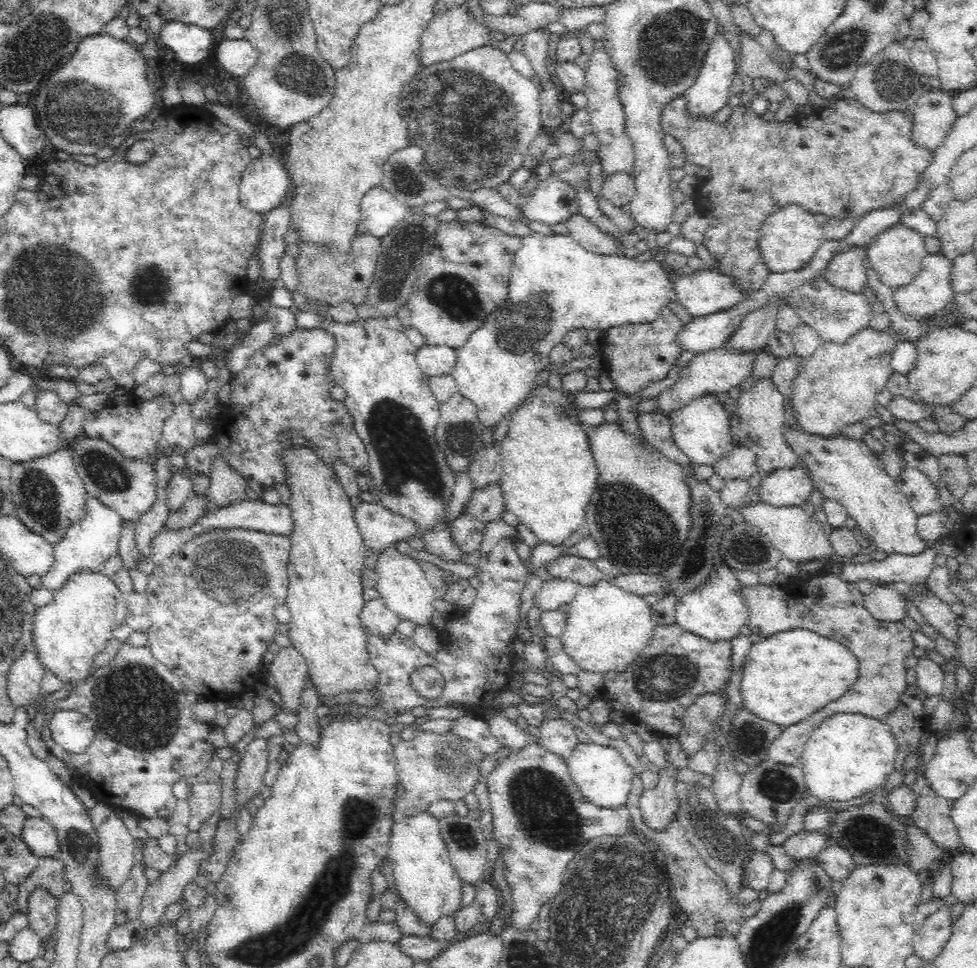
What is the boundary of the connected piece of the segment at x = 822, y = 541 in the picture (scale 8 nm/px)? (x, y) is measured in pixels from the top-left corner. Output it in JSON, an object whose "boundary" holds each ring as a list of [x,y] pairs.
{"boundary":[[[764,500],[756,502],[756,504],[744,502],[739,507],[738,514],[742,518],[742,523],[758,529],[767,538],[767,541],[782,553],[783,558],[800,563],[809,560],[823,561],[834,557],[828,540],[827,528],[813,522],[802,508],[774,506]]]}

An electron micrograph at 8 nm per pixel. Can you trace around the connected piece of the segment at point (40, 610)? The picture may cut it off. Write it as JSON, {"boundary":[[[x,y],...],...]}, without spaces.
{"boundary":[[[91,568],[73,572],[65,581],[61,588],[53,591],[51,604],[37,607],[33,642],[44,668],[52,669],[62,682],[80,681],[94,668],[92,659],[105,649],[114,628],[125,622],[125,594],[108,574]]]}

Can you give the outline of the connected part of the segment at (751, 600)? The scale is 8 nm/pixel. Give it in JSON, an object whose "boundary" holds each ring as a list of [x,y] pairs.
{"boundary":[[[818,570],[803,577],[789,578],[784,584],[756,584],[744,586],[738,582],[738,599],[748,611],[745,625],[759,637],[766,638],[779,632],[806,629],[827,636],[845,646],[858,663],[858,678],[848,690],[824,708],[804,720],[783,727],[776,740],[770,744],[769,758],[785,764],[799,764],[806,742],[818,725],[837,712],[855,712],[877,717],[890,716],[901,702],[909,685],[906,683],[906,660],[914,654],[916,646],[913,629],[904,623],[878,620],[865,607],[865,595],[856,583],[837,576],[834,572]]]}

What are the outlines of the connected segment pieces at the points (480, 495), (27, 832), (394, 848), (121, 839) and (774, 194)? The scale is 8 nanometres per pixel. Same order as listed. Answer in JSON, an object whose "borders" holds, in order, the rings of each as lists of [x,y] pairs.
{"borders":[[[[501,482],[488,484],[480,490],[476,490],[468,504],[466,514],[479,520],[488,520],[489,522],[498,522],[500,514],[505,510],[505,500],[501,488]]],[[[28,818],[21,837],[36,857],[56,857],[59,854],[57,832],[51,823],[44,818]]],[[[432,812],[408,815],[393,825],[387,858],[402,900],[420,920],[431,927],[440,915],[459,910],[462,882],[449,861],[446,841],[440,832],[440,819]]],[[[110,806],[106,820],[97,827],[100,837],[101,870],[114,887],[126,880],[134,859],[134,836],[120,816],[119,808]]],[[[685,93],[676,95],[666,99],[664,104],[660,106],[660,126],[664,133],[671,134],[680,143],[680,148],[684,152],[684,158],[686,158],[687,166],[690,164],[700,164],[700,166],[706,166],[712,170],[712,174],[708,176],[708,180],[704,180],[700,192],[696,195],[695,206],[698,213],[705,215],[710,220],[711,229],[706,231],[703,244],[710,252],[710,258],[712,258],[712,266],[707,267],[707,270],[717,272],[724,278],[730,280],[733,287],[741,294],[742,297],[750,296],[754,292],[758,292],[766,282],[766,278],[770,276],[770,267],[766,265],[766,260],[762,255],[762,249],[758,242],[760,238],[760,228],[770,216],[770,213],[776,212],[779,208],[788,206],[789,204],[797,204],[801,206],[806,212],[810,214],[824,214],[829,219],[838,220],[854,220],[860,219],[866,216],[873,209],[883,209],[884,207],[892,207],[899,202],[902,202],[908,194],[914,192],[920,185],[925,172],[932,164],[932,160],[935,153],[922,145],[918,145],[913,139],[913,129],[915,124],[914,111],[910,109],[887,109],[884,112],[875,112],[873,109],[866,107],[864,103],[861,103],[854,96],[839,98],[836,97],[836,102],[830,104],[830,106],[824,106],[824,108],[810,109],[804,112],[798,118],[792,117],[779,122],[776,120],[764,120],[758,114],[755,114],[751,108],[744,109],[742,105],[734,108],[732,114],[724,120],[724,122],[718,122],[713,116],[707,116],[706,114],[694,113],[689,108],[689,100],[686,99]]]]}

